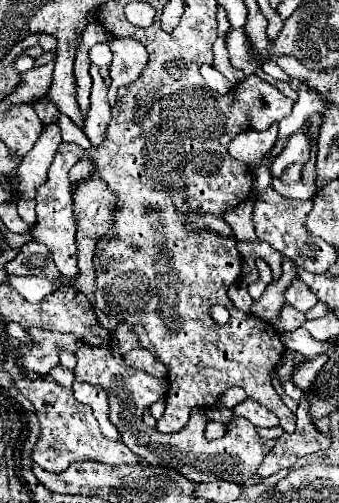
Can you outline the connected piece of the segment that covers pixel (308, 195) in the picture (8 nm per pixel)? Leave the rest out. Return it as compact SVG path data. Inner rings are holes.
M273 178L273 188L281 196L285 194L287 198L295 198L295 200L311 200L315 196L315 192L317 192L317 186L315 184L303 184L303 182L299 182L299 184L285 186L285 184L279 182L279 178Z

